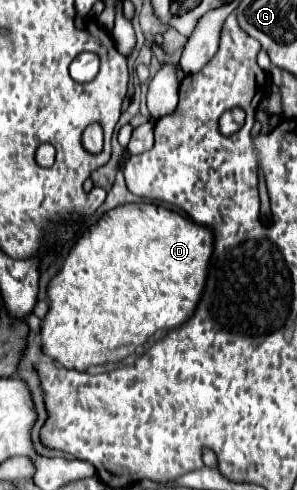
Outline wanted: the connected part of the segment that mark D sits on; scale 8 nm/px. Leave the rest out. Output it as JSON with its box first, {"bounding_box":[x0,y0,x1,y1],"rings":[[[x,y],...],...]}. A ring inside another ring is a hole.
{"bounding_box":[41,202,213,372],"rings":[[[139,202],[139,204],[123,204],[123,206],[117,206],[117,208],[109,210],[109,212],[105,212],[95,224],[91,224],[75,240],[75,244],[69,250],[69,256],[65,258],[63,268],[47,284],[49,310],[47,310],[45,318],[41,320],[41,350],[43,350],[43,354],[53,358],[55,362],[63,364],[65,368],[75,368],[75,370],[81,370],[81,372],[87,370],[89,366],[103,366],[103,364],[123,366],[125,358],[133,356],[135,350],[139,346],[143,346],[149,340],[149,336],[153,336],[157,330],[161,330],[161,328],[165,328],[165,330],[177,328],[185,320],[189,320],[189,316],[193,316],[195,306],[197,306],[197,302],[201,298],[201,292],[203,292],[203,284],[205,284],[207,264],[209,264],[209,258],[211,258],[211,252],[213,252],[213,234],[209,232],[209,228],[203,228],[203,226],[191,222],[191,220],[185,220],[177,212],[167,210],[163,206]]]}

